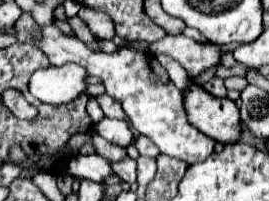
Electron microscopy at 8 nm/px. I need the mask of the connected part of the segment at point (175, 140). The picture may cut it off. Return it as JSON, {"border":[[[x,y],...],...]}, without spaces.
{"border":[[[54,23],[44,25],[42,31],[32,35],[32,39],[38,43],[38,49],[48,57],[52,65],[60,67],[66,61],[74,61],[86,67],[90,75],[100,77],[104,81],[106,93],[122,105],[132,127],[140,135],[148,137],[164,155],[182,159],[192,165],[204,161],[214,151],[216,141],[188,123],[184,111],[184,97],[180,95],[180,91],[176,91],[174,83],[168,79],[168,73],[164,71],[164,67],[160,67],[160,63],[156,63],[154,55],[138,53],[126,47],[120,47],[116,53],[92,51],[78,37],[62,33],[62,29],[58,29]]]}

